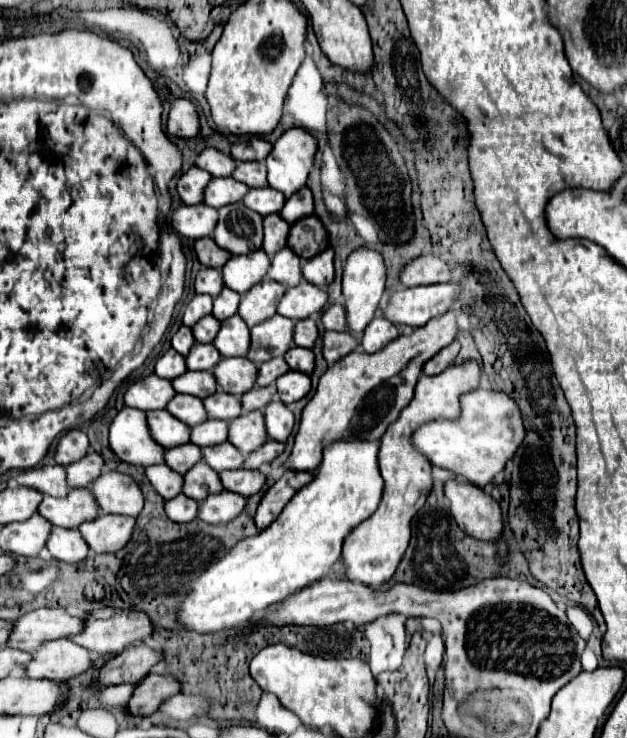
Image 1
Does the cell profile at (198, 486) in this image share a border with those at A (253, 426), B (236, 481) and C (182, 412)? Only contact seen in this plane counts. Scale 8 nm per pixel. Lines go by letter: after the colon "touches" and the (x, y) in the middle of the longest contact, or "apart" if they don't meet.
A: apart
B: touches (220, 480)
C: apart

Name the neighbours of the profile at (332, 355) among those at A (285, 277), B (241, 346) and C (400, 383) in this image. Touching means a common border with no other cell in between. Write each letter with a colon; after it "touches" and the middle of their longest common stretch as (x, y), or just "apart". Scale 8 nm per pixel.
A: apart
B: apart
C: touches (342, 358)

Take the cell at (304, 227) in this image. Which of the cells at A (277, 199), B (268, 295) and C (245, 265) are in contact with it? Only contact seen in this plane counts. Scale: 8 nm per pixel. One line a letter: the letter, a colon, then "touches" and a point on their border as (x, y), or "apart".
A: apart
B: apart
C: apart

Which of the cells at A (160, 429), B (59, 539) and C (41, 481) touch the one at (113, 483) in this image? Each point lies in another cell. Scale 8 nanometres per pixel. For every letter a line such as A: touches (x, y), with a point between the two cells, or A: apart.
A: apart
B: apart
C: apart

